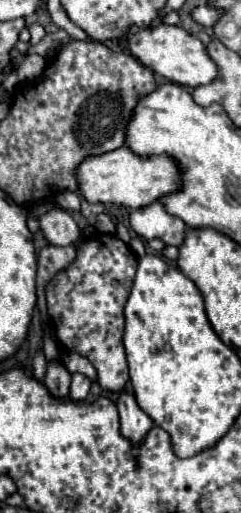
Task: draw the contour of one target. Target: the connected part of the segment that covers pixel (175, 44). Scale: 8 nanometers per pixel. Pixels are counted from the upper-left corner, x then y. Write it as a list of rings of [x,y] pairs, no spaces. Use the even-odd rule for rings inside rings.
[[[159,25],[159,27],[147,27],[147,29],[137,29],[133,27],[131,33],[127,35],[129,51],[133,57],[137,57],[143,65],[159,73],[171,83],[177,83],[181,87],[199,87],[207,85],[217,79],[217,67],[215,61],[207,55],[205,45],[191,33],[187,33],[181,27],[175,25]]]

